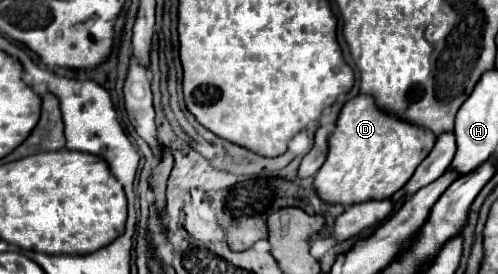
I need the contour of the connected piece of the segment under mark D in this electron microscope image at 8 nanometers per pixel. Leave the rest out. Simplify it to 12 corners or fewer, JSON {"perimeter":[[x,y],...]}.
{"perimeter":[[361,94],[343,106],[313,188],[385,200],[435,140]]}

